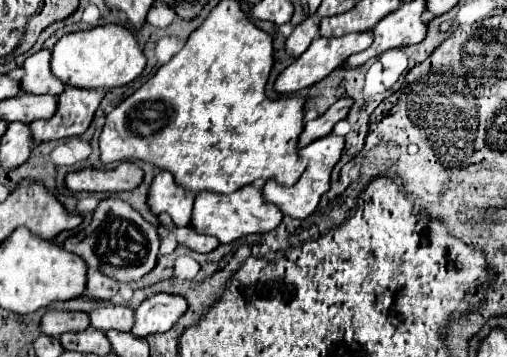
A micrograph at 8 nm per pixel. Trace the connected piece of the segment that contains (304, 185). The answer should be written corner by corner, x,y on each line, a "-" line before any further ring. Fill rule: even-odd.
332,133
322,137
322,139
312,141
306,147
302,147
298,153
300,153
302,159
308,159
308,167
304,169
302,177
292,187
280,187
276,181
266,181
266,185
262,189
262,197
268,203
274,203
276,207
280,207
280,211
284,215
290,215
294,219
308,217
310,213
316,211
316,205
318,205
322,193
326,193
328,187
330,187
330,171
336,165
336,161
340,159
342,147
344,147
344,137
338,137
338,135
332,135

